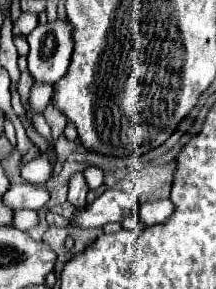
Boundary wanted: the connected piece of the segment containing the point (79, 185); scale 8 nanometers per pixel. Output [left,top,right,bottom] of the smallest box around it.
[69,172,87,208]

